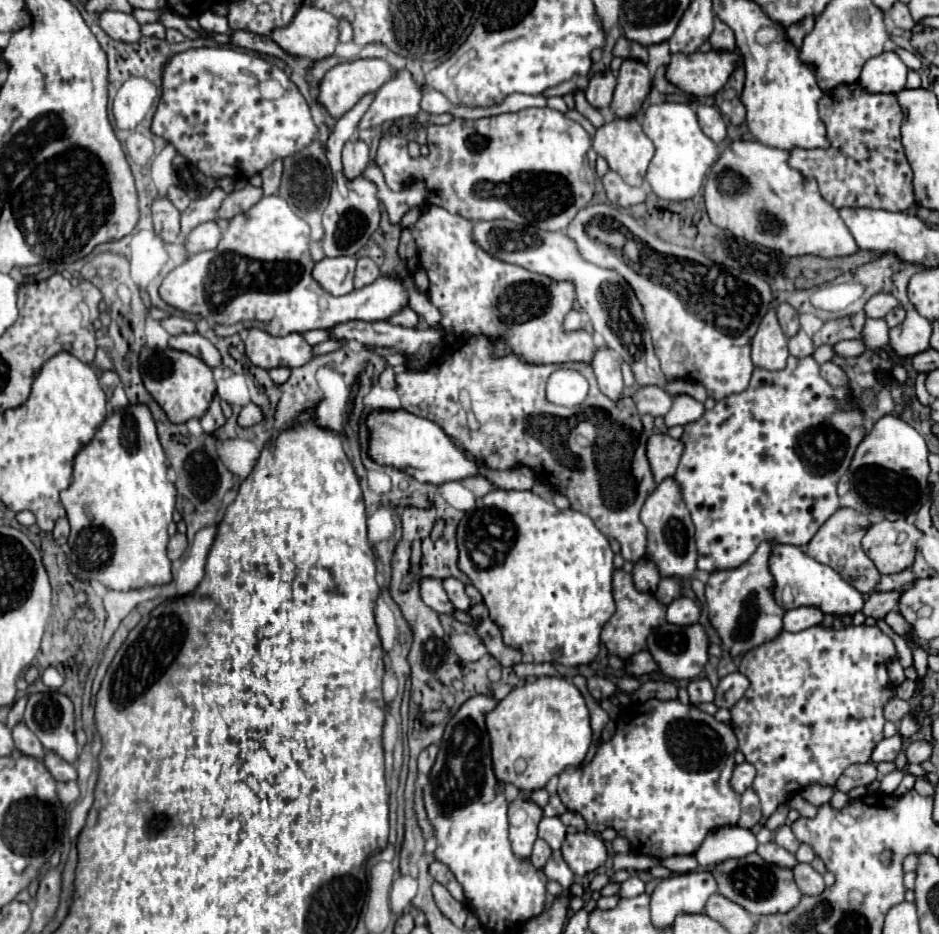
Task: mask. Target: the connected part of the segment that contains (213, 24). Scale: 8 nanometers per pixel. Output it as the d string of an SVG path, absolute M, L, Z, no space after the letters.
M208 10L198 17L200 26L208 32L227 33L230 30L227 18Z

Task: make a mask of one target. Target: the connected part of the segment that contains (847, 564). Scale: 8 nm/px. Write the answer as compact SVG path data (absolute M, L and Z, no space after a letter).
M840 507L820 529L818 533L810 539L806 545L806 555L832 567L844 581L848 581L856 591L860 593L872 593L876 591L880 583L880 571L874 567L870 557L862 551L860 541L864 537L864 531L870 527L868 515L850 507Z

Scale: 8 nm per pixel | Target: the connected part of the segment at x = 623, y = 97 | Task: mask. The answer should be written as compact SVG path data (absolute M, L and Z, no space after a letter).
M624 59L610 109L618 117L634 117L650 91L650 73L646 63Z

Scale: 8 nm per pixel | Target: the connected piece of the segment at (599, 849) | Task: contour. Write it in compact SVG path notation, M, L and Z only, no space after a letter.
M590 831L566 835L562 843L562 855L568 867L578 877L584 877L590 871L596 871L606 863L606 847L602 839Z

